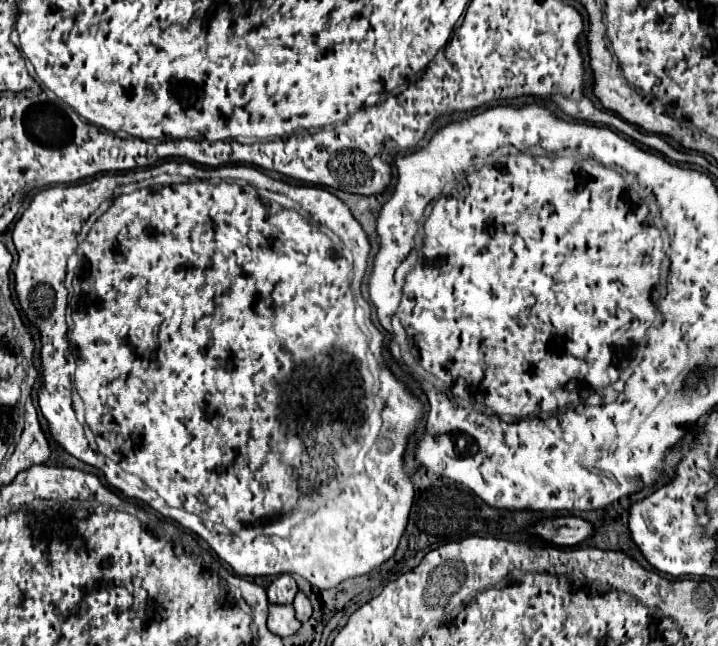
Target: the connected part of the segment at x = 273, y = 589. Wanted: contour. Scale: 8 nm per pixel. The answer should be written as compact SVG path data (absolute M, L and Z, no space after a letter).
M280 575L276 577L268 587L268 599L270 603L292 603L298 587L292 575Z

